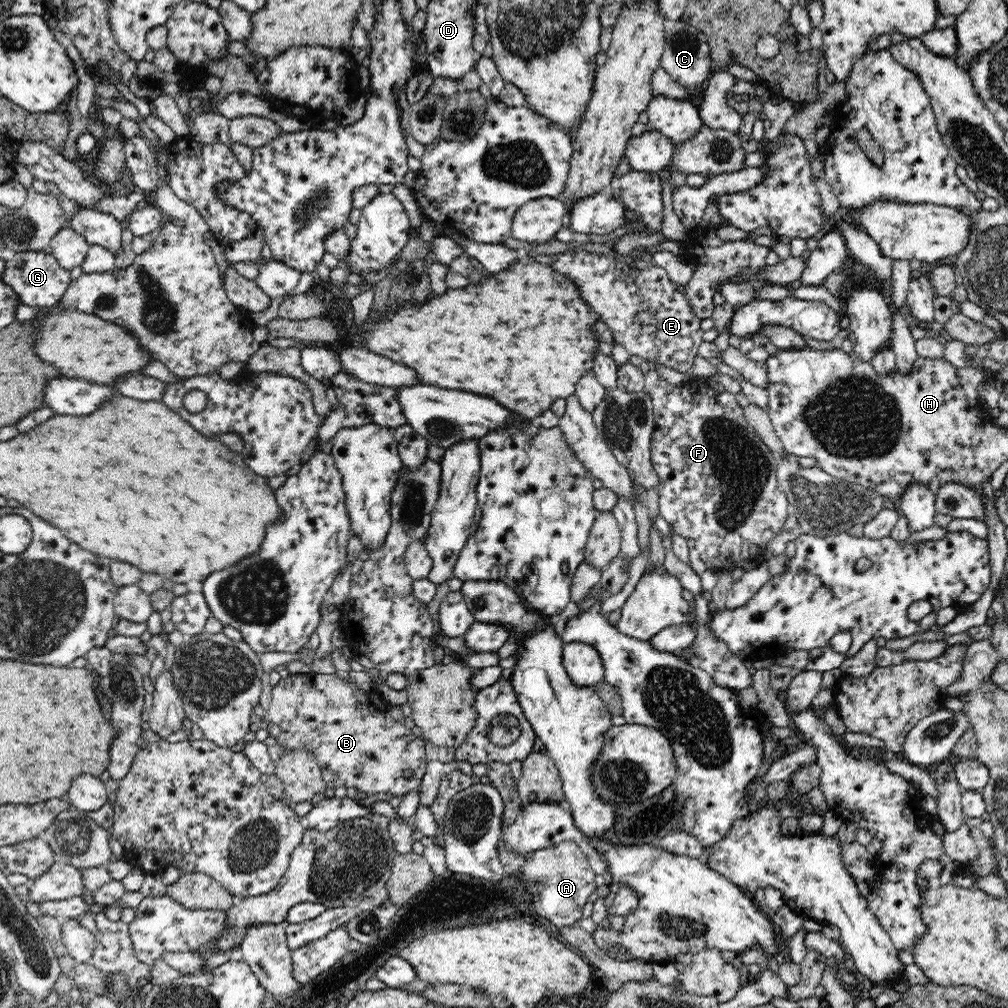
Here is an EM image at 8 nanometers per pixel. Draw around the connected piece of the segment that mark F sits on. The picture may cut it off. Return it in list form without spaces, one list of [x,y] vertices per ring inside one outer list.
[[[653,368],[645,374],[643,391],[650,395],[655,424],[650,434],[650,463],[660,480],[655,487],[660,495],[659,514],[686,539],[692,571],[701,575],[704,570],[725,569],[734,558],[746,560],[764,552],[766,544],[782,530],[789,503],[775,476],[778,459],[749,425],[735,394],[716,390],[707,380],[695,377],[674,385]]]

